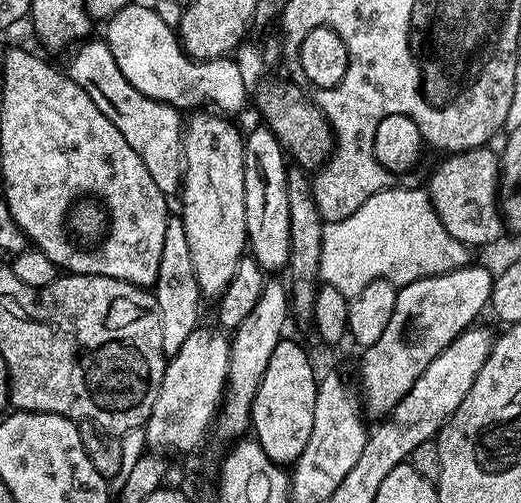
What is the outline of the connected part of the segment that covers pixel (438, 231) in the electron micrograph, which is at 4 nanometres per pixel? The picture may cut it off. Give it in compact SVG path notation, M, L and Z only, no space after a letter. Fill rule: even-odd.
M398 187L372 194L356 214L348 214L342 221L323 223L318 271L321 283L336 286L349 298L360 294L368 282L387 280L401 286L471 263L471 249L448 234L430 203L430 194L421 187Z

